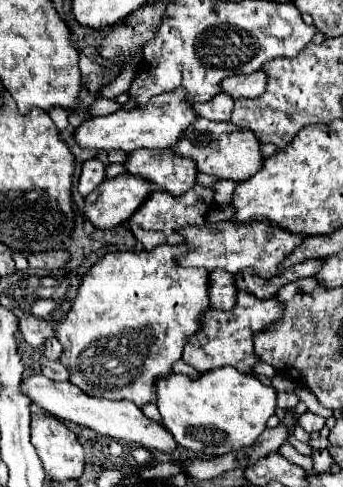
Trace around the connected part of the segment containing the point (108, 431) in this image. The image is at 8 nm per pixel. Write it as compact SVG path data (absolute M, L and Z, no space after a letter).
M30 375L28 379L24 379L22 391L26 391L26 397L34 405L38 405L42 411L56 415L58 419L72 421L76 425L84 425L98 435L106 435L106 437L120 439L120 441L126 439L128 443L142 445L144 449L158 451L162 455L172 455L178 449L178 443L174 443L174 437L170 435L170 431L166 431L166 427L146 417L140 411L140 407L130 401L110 401L110 399L90 397L80 387L74 387L74 383L70 381L52 381L44 375Z

